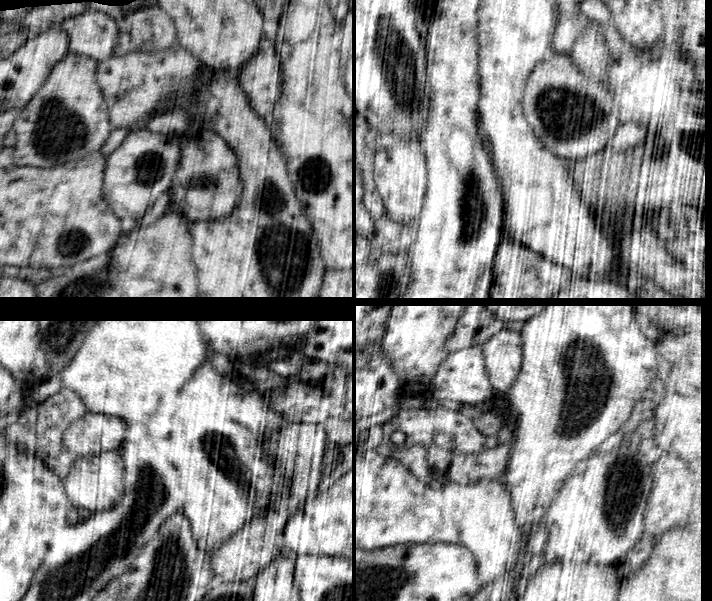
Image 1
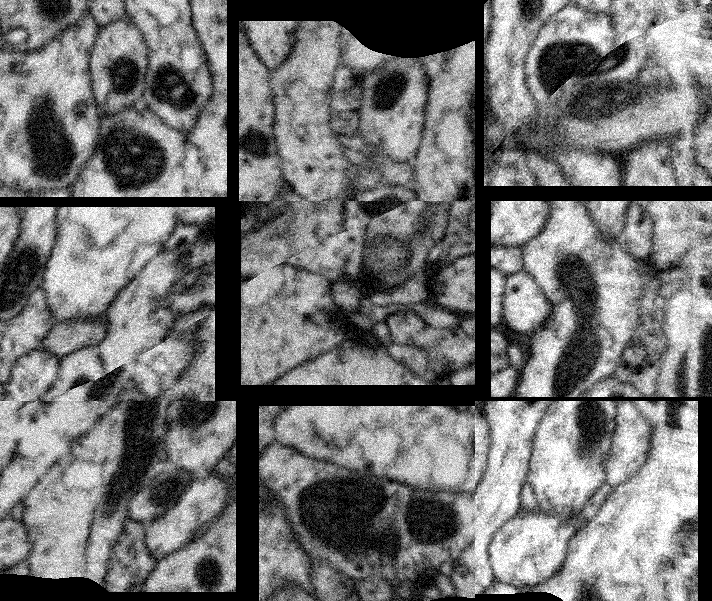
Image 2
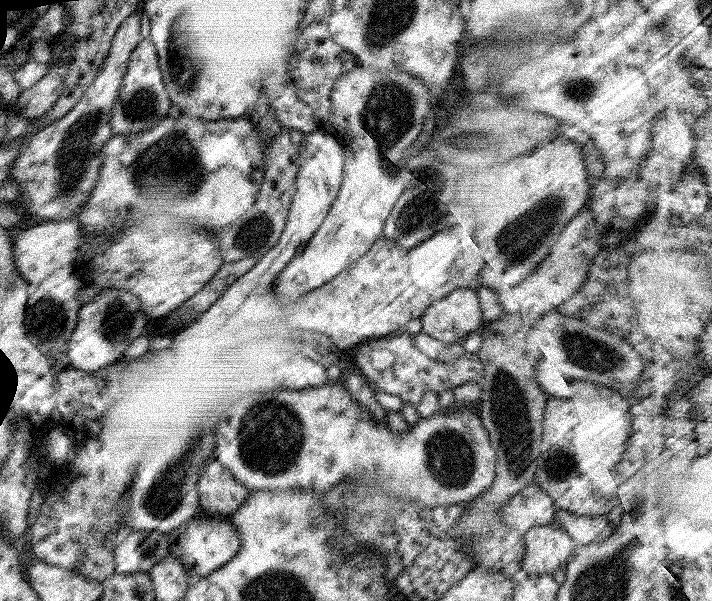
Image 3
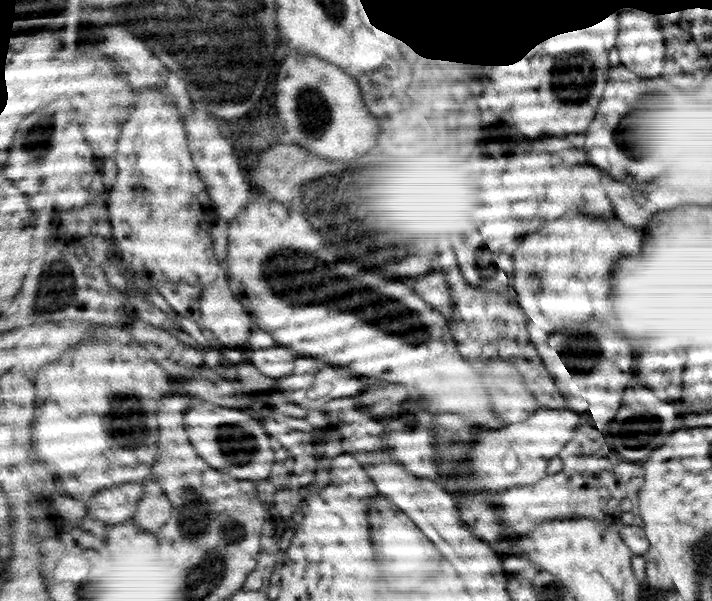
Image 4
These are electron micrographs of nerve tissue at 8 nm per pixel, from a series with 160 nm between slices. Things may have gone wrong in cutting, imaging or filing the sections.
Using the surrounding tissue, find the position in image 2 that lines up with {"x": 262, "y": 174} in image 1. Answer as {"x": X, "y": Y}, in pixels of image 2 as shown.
{"x": 246, "y": 122}

